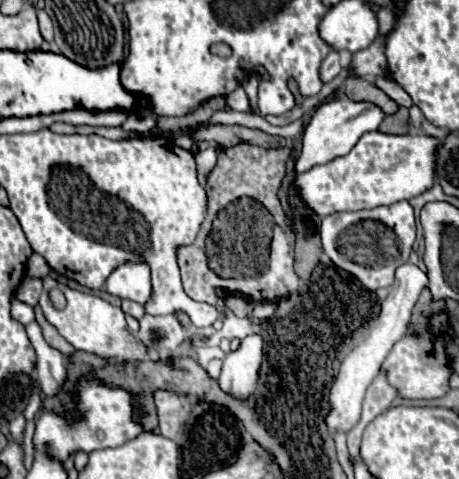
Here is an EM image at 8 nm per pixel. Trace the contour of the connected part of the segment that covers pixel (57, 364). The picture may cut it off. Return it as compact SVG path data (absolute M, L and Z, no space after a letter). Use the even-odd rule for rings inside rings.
M30 322L26 326L26 334L36 352L36 378L40 382L42 390L48 396L52 396L58 392L58 388L62 386L62 382L66 378L64 356L44 340L42 330L36 322Z

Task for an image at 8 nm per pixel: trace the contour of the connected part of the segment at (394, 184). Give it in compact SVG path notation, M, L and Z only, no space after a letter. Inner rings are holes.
M366 132L346 156L314 166L308 172L298 174L294 182L300 188L304 204L318 216L410 200L434 184L434 152L438 144L440 142L432 136L392 136L382 132ZM408 160L418 160L416 170L412 170L414 166L410 166Z

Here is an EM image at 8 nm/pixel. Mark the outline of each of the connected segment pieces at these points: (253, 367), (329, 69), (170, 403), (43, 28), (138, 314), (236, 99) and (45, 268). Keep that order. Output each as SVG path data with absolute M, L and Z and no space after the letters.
M248 334L240 348L224 358L218 384L224 392L236 398L248 398L256 390L258 370L262 364L262 338L260 334Z
M332 50L332 52L324 58L324 62L322 62L320 78L322 78L324 82L332 82L340 72L342 72L342 66L340 66L340 54Z
M156 390L154 392L154 404L158 408L160 434L166 438L176 438L180 424L182 424L182 418L184 418L182 396L178 396L170 390Z
M38 10L38 22L40 22L40 34L46 42L52 42L54 40L54 34L52 34L52 20L50 16L44 12L44 10Z
M122 300L122 310L124 310L124 314L130 314L130 316L134 316L134 318L144 318L144 306L142 304L138 304L138 302L132 302L132 300Z
M236 88L230 96L226 96L226 102L232 110L250 110L248 108L248 96L242 88Z
M32 254L28 260L28 274L34 278L44 278L50 274L50 266L46 264L46 260L38 254Z

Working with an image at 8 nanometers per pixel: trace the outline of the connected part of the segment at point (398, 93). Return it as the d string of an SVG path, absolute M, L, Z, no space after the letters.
M376 76L376 78L374 78L374 84L376 84L378 88L382 88L382 90L384 90L396 104L406 106L406 108L412 106L412 98L410 98L410 94L408 94L402 86L398 86L394 80L390 80L390 78L386 78L386 76Z

